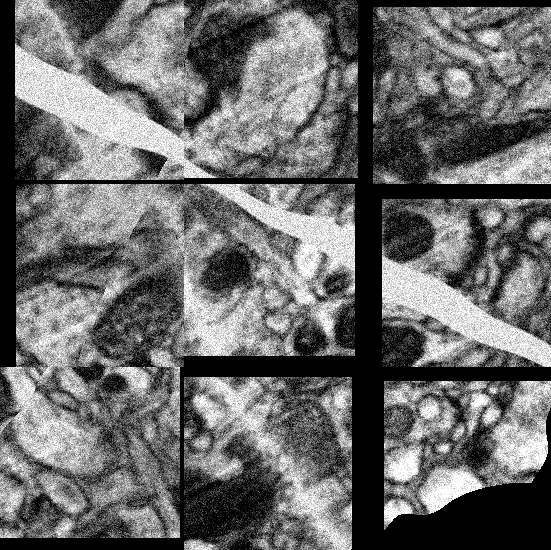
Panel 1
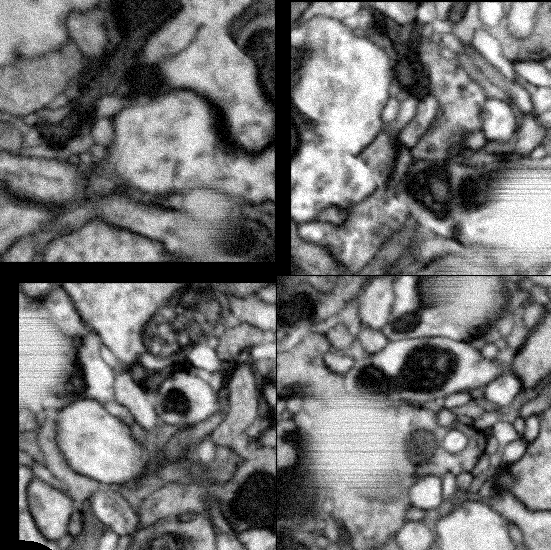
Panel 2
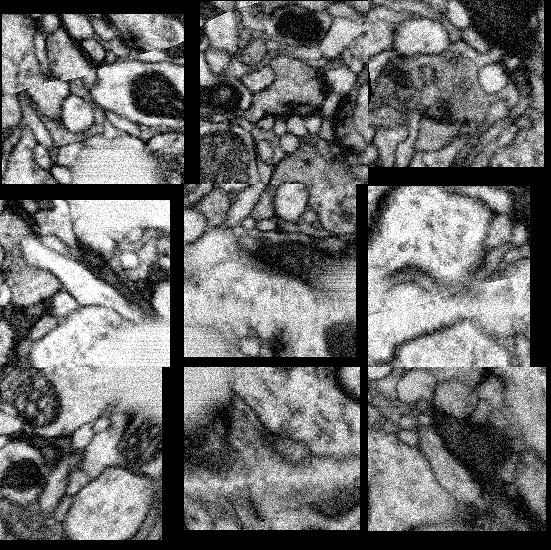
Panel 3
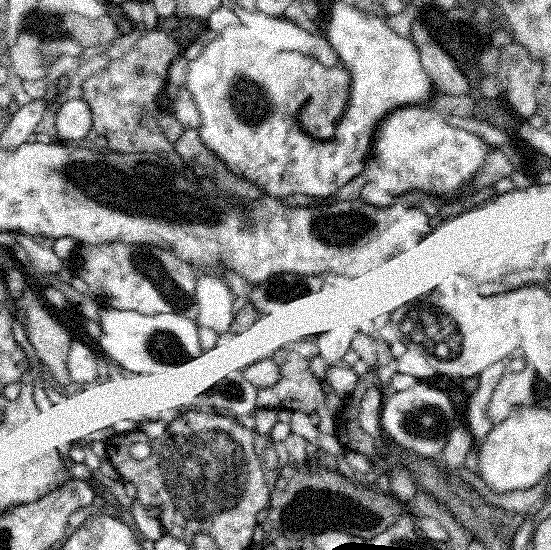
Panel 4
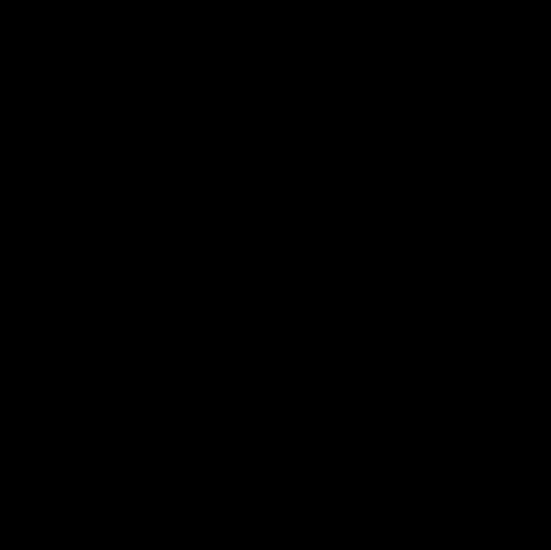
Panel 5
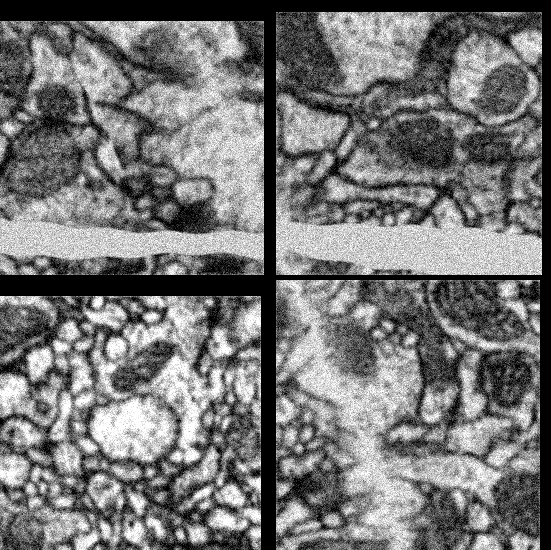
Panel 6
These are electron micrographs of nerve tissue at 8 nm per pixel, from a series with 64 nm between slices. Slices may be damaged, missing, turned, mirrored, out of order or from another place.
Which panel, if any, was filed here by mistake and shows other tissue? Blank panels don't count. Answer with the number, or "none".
6

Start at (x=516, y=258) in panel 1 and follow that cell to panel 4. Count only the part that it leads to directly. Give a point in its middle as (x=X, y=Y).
(x=49, y=340)

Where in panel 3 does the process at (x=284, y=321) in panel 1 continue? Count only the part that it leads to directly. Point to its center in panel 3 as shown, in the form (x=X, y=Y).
(x=256, y=82)

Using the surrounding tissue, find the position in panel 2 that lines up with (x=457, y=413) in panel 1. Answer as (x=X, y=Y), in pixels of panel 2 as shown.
(x=482, y=442)

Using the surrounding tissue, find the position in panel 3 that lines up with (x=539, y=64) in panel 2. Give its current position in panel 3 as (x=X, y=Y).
(x=442, y=130)

